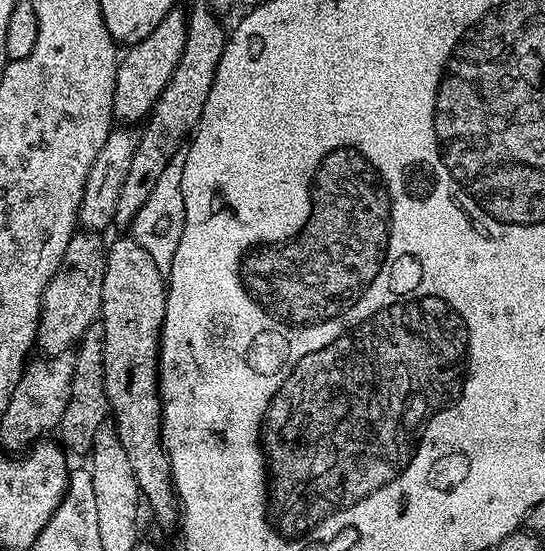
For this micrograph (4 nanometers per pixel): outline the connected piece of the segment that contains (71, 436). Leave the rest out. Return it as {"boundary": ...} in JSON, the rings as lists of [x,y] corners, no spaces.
{"boundary":[[[95,320],[91,323],[91,327],[87,327],[87,331],[75,346],[75,379],[71,379],[71,397],[67,399],[67,411],[63,411],[63,419],[59,426],[60,444],[70,454],[92,453],[95,435],[99,432],[99,427],[106,425],[110,416],[109,400],[103,383],[104,334],[100,320]]]}

